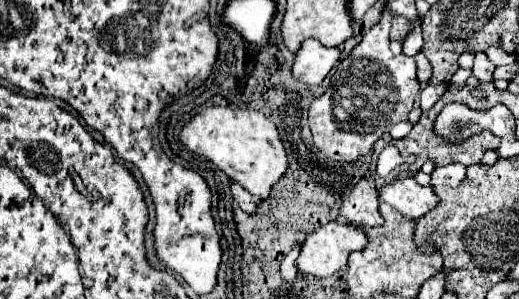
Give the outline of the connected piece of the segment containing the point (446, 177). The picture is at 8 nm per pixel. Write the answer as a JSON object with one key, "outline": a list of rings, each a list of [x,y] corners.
{"outline":[[[452,163],[452,165],[444,165],[444,167],[434,169],[430,183],[432,183],[432,187],[438,187],[438,185],[456,187],[456,185],[460,185],[460,181],[464,177],[466,177],[466,167],[460,163]]]}

